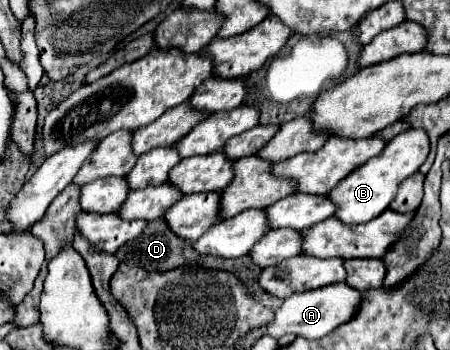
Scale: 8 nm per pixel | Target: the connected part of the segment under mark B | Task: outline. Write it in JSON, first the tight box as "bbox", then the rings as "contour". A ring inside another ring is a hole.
{"bbox":[327,129,429,225],"contour":[[[409,129],[395,135],[377,157],[369,159],[367,163],[363,163],[363,167],[347,175],[347,179],[339,181],[337,187],[333,187],[333,191],[327,195],[331,203],[335,203],[337,207],[335,217],[347,225],[359,225],[381,215],[395,199],[399,183],[409,175],[413,175],[423,165],[427,153],[429,153],[429,139],[423,129]]]}

